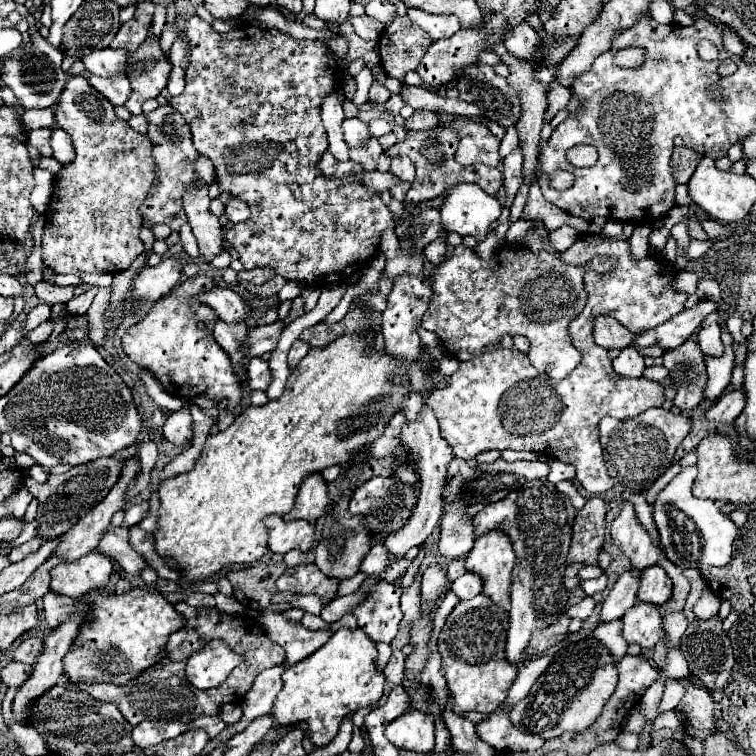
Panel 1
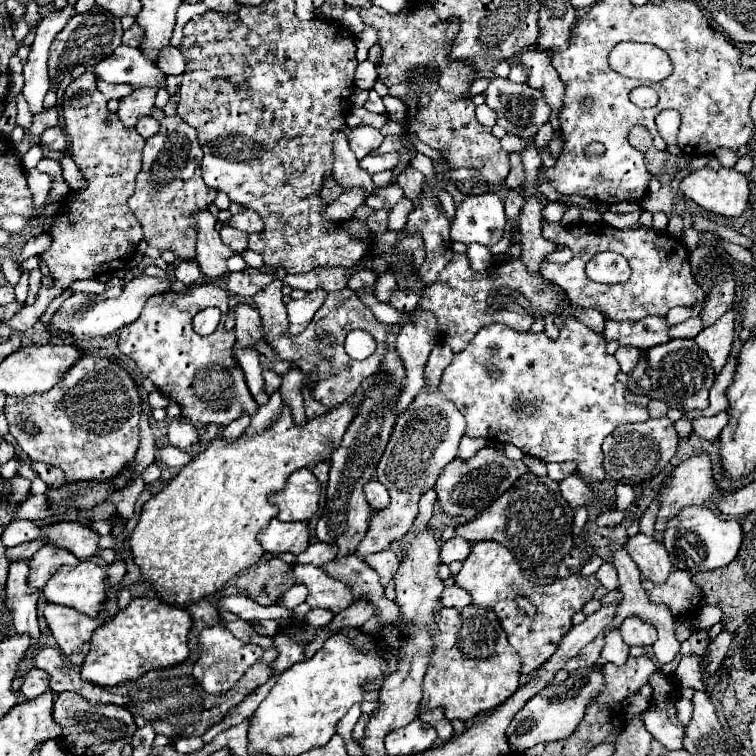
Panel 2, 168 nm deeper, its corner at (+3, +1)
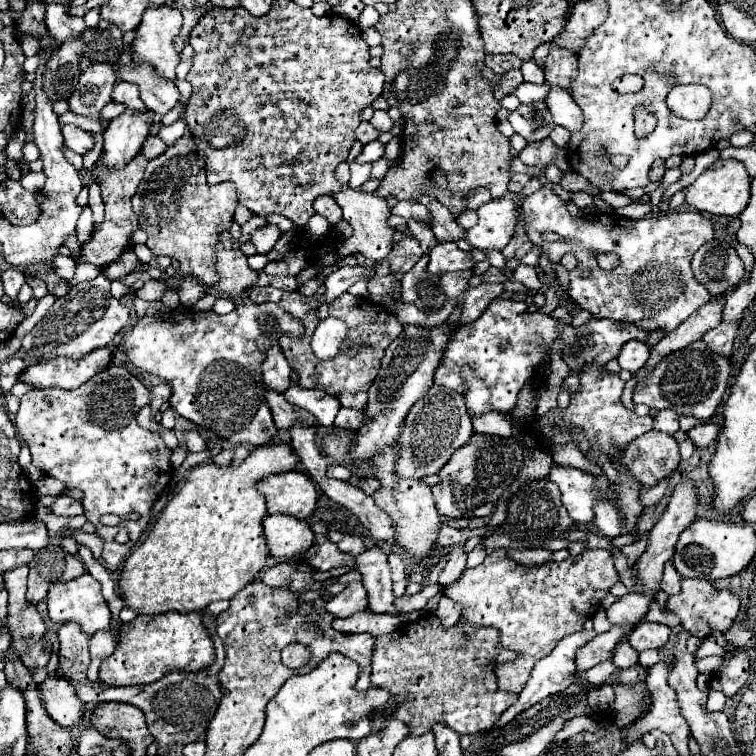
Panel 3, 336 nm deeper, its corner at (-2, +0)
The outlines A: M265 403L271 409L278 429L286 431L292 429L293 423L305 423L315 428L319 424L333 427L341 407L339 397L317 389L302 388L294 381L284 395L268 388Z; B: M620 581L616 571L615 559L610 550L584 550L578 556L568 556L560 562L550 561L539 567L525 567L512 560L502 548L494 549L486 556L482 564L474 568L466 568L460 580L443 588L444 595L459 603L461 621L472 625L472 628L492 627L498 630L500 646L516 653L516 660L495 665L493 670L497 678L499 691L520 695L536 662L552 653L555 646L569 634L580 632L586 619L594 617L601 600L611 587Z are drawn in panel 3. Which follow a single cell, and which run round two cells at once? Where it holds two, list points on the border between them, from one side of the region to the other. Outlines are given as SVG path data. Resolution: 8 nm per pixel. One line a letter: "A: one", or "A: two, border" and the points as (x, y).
A: two, border (283, 395), (294, 405), (310, 412), (319, 423)
B: one

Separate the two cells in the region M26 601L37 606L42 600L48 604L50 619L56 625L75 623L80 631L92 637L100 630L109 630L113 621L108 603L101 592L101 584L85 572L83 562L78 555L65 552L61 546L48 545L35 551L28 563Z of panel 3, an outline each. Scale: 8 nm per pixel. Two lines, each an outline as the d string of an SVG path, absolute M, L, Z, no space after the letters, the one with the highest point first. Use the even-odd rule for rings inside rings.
M50 544L35 551L28 567L26 601L34 606L47 598L51 584L70 582L86 573L78 555L73 556L65 552L61 546Z
M88 573L81 574L79 578L74 578L70 582L51 584L45 602L48 604L47 610L51 621L58 626L75 623L81 632L90 637L100 630L111 628L113 618L101 592L101 584Z

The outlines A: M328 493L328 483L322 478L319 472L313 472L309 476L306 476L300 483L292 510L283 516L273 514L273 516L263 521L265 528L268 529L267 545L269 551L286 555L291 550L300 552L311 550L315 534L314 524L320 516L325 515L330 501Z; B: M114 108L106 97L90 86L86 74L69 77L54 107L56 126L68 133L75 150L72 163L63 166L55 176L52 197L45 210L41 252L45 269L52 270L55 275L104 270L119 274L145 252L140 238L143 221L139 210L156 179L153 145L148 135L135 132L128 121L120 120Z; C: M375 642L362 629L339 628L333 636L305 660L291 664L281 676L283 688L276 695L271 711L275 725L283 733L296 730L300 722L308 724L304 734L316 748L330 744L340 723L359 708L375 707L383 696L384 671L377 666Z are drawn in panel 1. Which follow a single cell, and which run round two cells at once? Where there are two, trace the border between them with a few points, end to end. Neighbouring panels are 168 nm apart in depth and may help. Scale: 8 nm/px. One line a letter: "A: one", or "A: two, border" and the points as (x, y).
A: two, border (281, 516), (286, 520), (305, 519), (313, 525)
B: one
C: one

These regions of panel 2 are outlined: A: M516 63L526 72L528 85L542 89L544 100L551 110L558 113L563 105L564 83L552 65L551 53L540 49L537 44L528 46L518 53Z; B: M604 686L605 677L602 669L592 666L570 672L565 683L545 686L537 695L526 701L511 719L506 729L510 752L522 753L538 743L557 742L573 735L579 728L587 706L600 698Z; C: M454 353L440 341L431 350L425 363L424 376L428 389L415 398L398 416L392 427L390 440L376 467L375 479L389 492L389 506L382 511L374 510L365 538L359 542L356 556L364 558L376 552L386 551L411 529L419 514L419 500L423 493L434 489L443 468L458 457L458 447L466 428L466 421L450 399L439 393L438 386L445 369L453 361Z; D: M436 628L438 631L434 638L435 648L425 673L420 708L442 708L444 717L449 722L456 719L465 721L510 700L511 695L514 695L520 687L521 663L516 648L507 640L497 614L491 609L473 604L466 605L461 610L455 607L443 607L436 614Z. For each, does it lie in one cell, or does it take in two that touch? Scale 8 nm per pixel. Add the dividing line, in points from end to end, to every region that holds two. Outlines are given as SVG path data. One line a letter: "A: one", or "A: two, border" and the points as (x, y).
A: one
B: one
C: one
D: one

